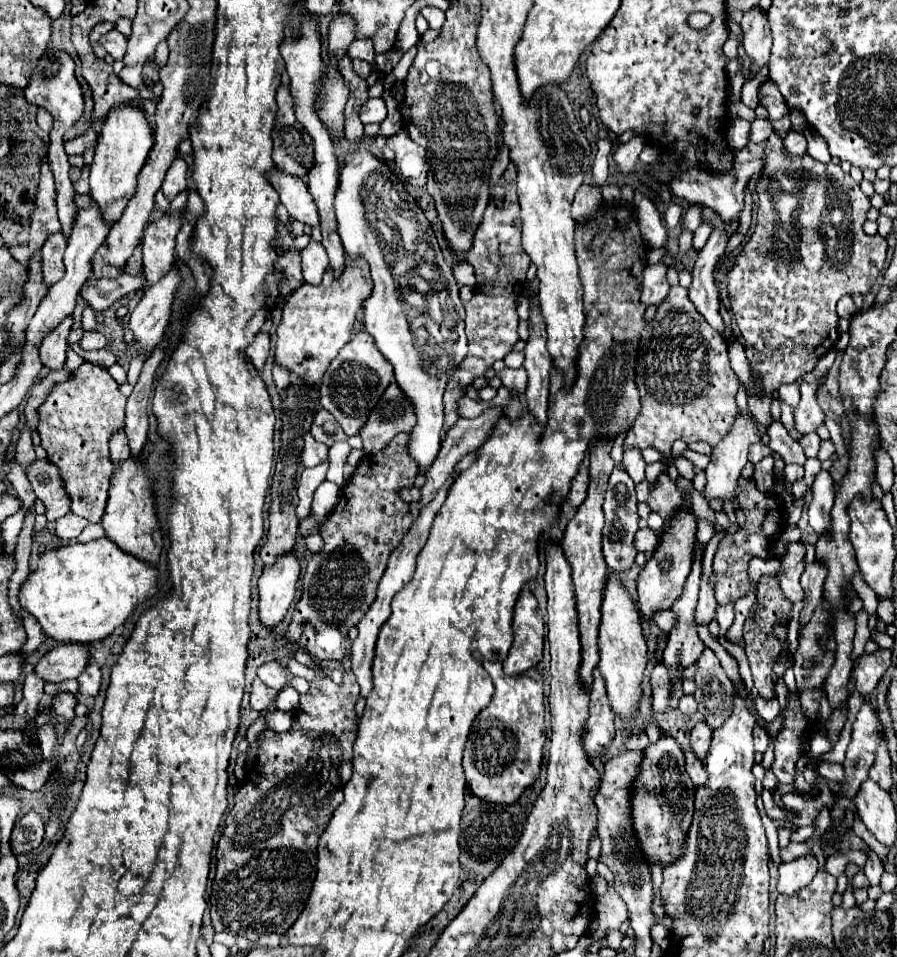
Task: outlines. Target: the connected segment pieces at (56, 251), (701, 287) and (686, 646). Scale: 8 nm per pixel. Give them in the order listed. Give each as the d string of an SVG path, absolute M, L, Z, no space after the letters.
M52 234L42 246L42 266L44 266L44 282L50 288L64 276L64 248L66 248L66 238L62 234Z
M712 232L706 246L698 252L698 260L692 268L692 284L688 288L688 296L696 310L706 318L706 322L720 330L724 336L724 322L718 312L718 288L714 284L714 266L718 258L724 254L728 238L724 232Z
M694 562L692 566L692 572L684 584L684 592L680 594L680 600L676 600L672 604L672 612L676 614L676 626L670 630L670 640L668 640L668 648L664 650L664 656L662 656L662 662L664 666L670 670L670 678L672 678L672 690L670 690L670 704L666 710L674 710L678 706L678 700L684 696L684 690L682 690L682 680L680 676L676 674L678 670L684 670L688 668L690 664L694 664L698 658L700 658L700 652L704 650L704 642L698 638L698 632L696 632L696 620L694 620L694 610L696 610L696 602L698 602L698 588L700 588L700 564Z

